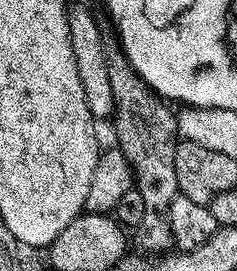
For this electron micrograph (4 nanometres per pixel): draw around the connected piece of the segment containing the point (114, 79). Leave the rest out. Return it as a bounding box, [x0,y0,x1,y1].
[105,41,179,252]

